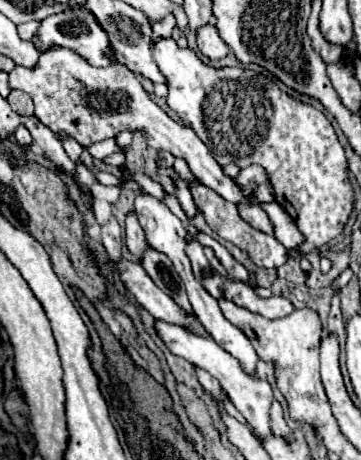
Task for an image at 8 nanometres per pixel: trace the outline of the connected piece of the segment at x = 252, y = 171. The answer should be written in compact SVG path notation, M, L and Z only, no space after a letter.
M250 165L246 169L242 169L236 177L234 177L236 185L248 195L248 183L250 185L260 185L260 183L266 183L268 177L266 177L266 171L260 167L260 165Z

